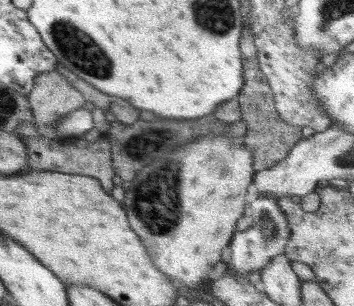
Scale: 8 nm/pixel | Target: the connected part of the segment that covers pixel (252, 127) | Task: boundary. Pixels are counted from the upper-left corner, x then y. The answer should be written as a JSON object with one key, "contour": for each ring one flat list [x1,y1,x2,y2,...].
{"contour":[[257,56,243,59,243,79,243,87,235,99,241,108,241,118,247,126,247,133,244,136,242,146,252,152,252,168,256,173,268,170,286,158,290,150,302,141,302,127,287,123,278,116,279,112,274,104,272,89,265,74,258,66]]}

